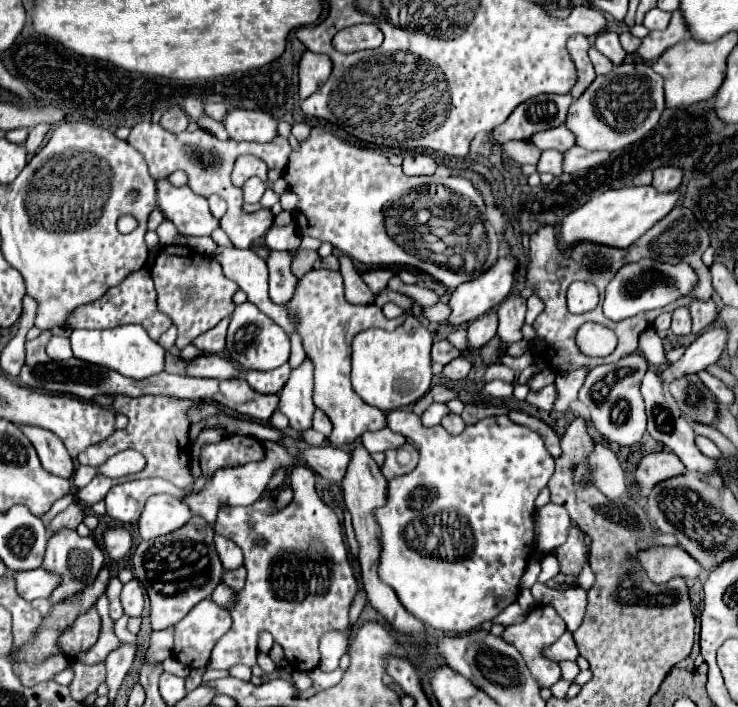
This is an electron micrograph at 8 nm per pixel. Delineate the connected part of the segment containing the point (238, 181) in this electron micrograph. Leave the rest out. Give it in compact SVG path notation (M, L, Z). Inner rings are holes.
M240 156L234 164L234 172L232 172L232 182L236 186L242 186L248 178L258 176L262 182L268 180L268 168L266 164L256 158L256 156Z

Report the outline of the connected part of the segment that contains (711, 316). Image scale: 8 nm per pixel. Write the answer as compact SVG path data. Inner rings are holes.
M692 298L690 302L690 314L692 314L692 332L700 334L704 328L708 328L716 320L716 302L712 298L708 300L698 300Z

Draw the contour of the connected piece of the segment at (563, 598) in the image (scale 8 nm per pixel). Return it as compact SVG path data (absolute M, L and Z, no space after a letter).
M536 582L530 590L534 594L536 604L550 604L556 608L556 612L562 616L570 632L574 632L584 620L586 606L588 606L588 594L580 586L572 590L552 590L546 584Z

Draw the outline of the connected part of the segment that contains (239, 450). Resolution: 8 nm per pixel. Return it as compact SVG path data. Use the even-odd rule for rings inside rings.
M228 436L220 444L210 444L200 456L202 472L210 478L214 470L222 466L242 466L264 458L264 446L250 436ZM260 456L260 458L258 458Z

